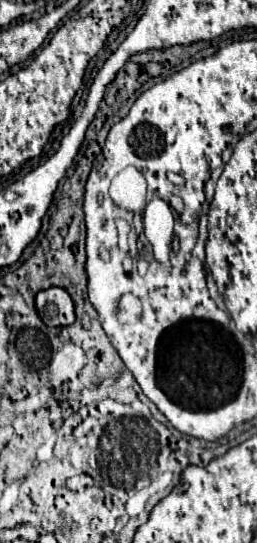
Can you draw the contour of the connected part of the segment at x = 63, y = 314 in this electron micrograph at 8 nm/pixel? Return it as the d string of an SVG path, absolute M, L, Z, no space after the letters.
M50 287L36 293L36 309L48 327L74 323L74 303L68 291L62 287Z

